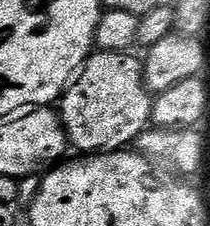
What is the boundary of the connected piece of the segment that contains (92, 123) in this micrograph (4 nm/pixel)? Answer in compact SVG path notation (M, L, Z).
M95 51L82 65L76 79L60 97L60 115L66 128L66 138L82 154L117 152L133 145L141 132L151 127L154 114L154 96L146 86L142 73L143 61L130 52Z

